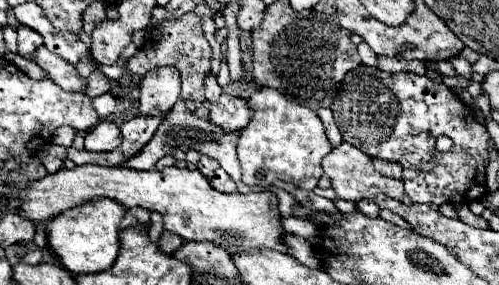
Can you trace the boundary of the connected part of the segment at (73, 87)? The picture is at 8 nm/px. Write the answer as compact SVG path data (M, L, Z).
M40 47L36 51L34 61L48 71L50 79L60 85L64 91L76 91L76 93L86 93L86 83L82 81L80 73L76 71L76 67L68 61L64 61L60 55L48 51L46 47Z

